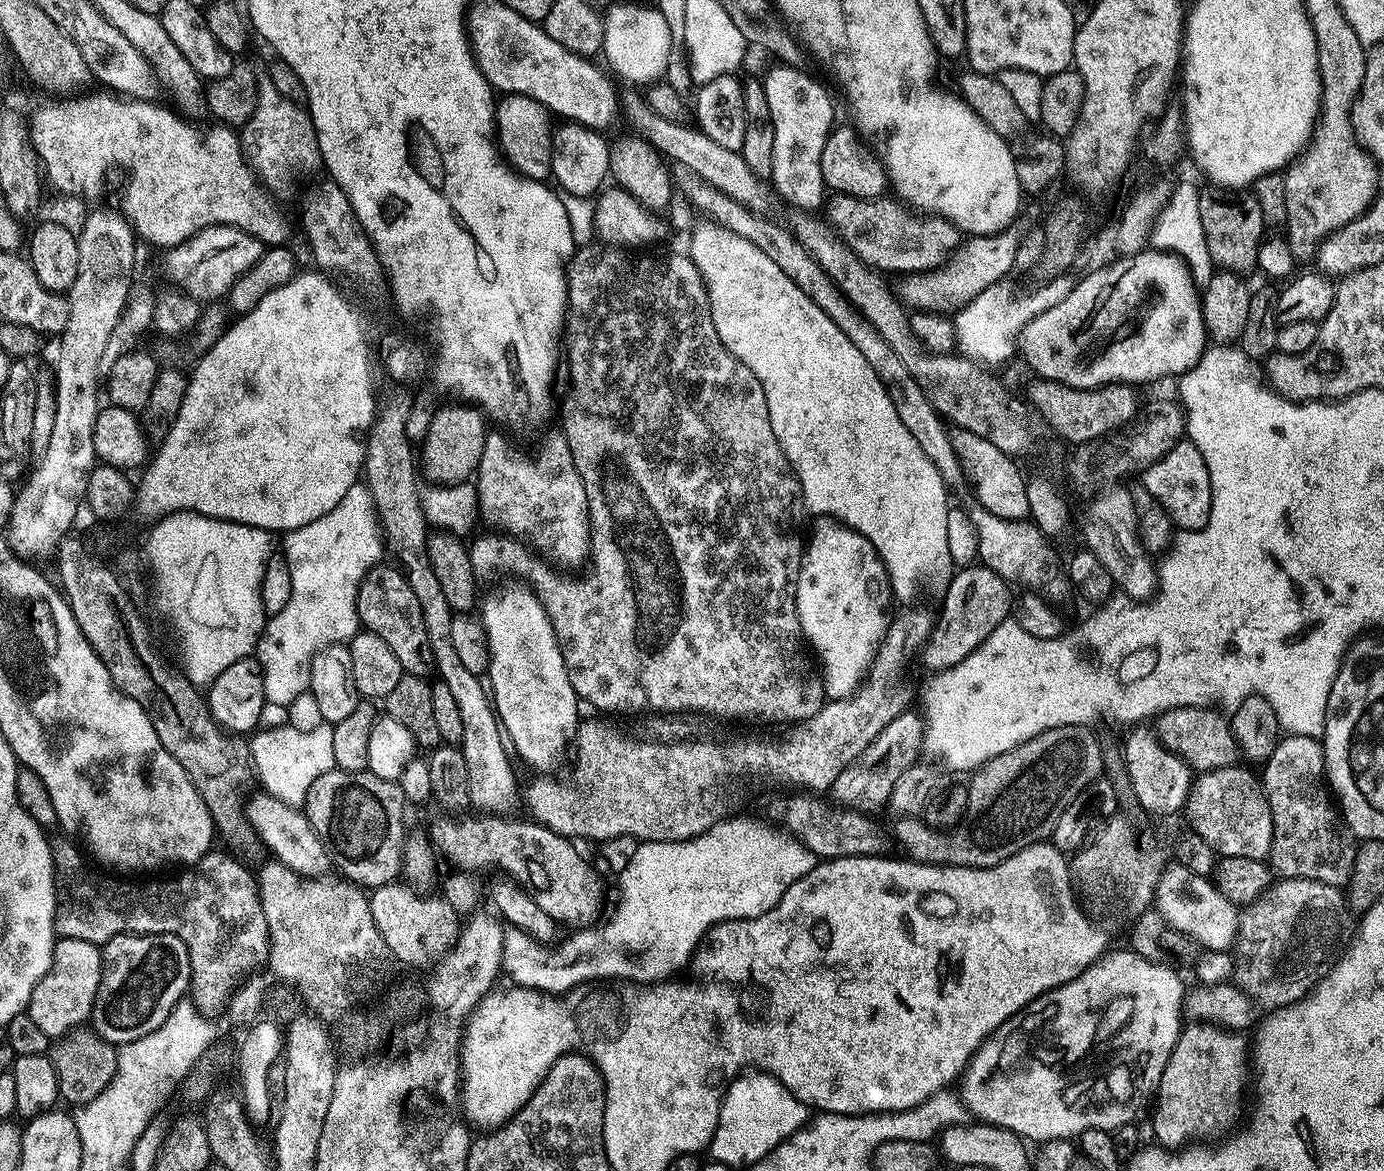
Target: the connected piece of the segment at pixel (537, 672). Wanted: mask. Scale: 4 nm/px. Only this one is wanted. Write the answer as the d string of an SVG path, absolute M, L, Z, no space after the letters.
M523 587L504 588L484 600L482 623L490 653L486 680L490 685L490 700L496 709L501 729L506 733L514 752L516 747L515 755L520 755L526 763L533 764L536 768L552 768L555 764L562 763L564 755L567 752L569 755L573 747L576 730L582 719L581 705L568 677L546 610L532 588Z

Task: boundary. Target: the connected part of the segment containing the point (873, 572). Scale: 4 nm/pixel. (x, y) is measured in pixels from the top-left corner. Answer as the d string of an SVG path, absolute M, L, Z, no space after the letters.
M839 519L817 520L812 537L806 540L800 575L794 580L796 614L824 677L825 697L846 700L860 691L872 669L876 652L888 633L887 608L894 597L876 547Z

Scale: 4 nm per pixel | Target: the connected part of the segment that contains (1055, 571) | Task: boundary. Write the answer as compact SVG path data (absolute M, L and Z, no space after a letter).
M979 506L973 508L970 517L977 530L979 563L997 572L1009 585L1021 584L1021 589L1030 592L1047 594L1046 592L1056 591L1060 596L1070 592L1070 585L1062 571L1062 560L1060 564L1055 550L1052 549L1053 541L1044 536L1031 519L1007 520L998 518Z

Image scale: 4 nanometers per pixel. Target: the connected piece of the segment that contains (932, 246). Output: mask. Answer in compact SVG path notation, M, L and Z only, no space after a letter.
M832 194L827 197L828 218L826 224L832 230L845 248L854 250L858 258L862 258L866 264L881 270L883 273L903 273L907 264L912 264L916 256L925 256L929 265L939 265L952 251L955 251L957 244L961 243L962 233L959 228L953 226L948 220L939 218L925 218L920 214L911 214L901 203L895 199L877 198L875 200L859 200L853 196L842 196Z

